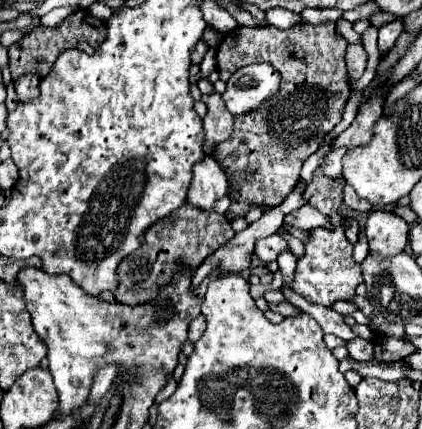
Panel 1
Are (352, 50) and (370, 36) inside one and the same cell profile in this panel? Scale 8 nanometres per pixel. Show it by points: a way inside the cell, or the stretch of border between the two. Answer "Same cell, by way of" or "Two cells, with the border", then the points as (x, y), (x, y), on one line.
Two cells, with the border (351, 87), (363, 75), (363, 73), (366, 70), (368, 54), (366, 53), (366, 50), (364, 49), (362, 44)

